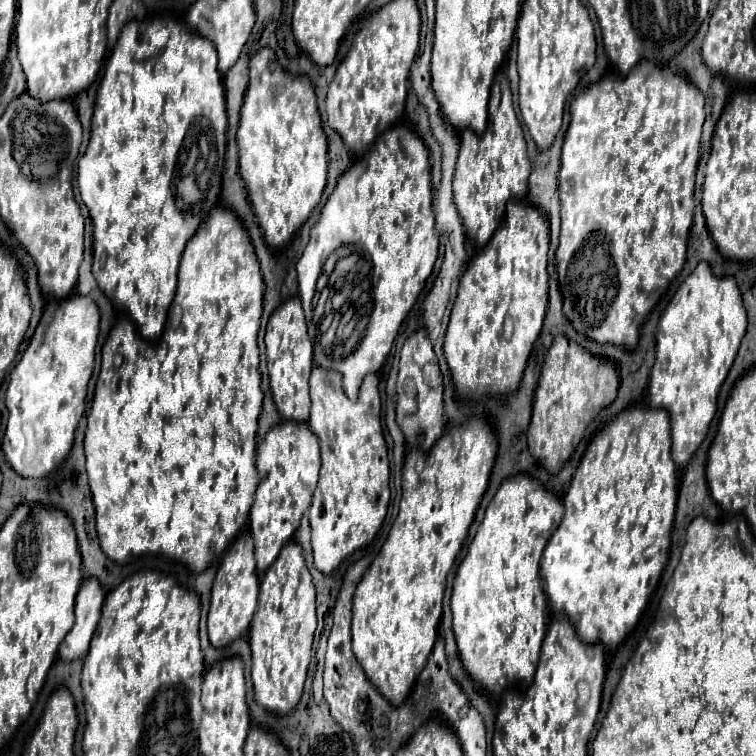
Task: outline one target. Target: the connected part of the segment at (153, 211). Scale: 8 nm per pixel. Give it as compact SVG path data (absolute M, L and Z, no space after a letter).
M152 16L146 20L130 20L124 30L120 32L120 38L106 62L104 76L100 80L96 102L94 102L94 114L92 114L92 136L90 144L86 148L86 154L78 162L78 190L82 202L88 206L92 224L94 224L94 266L92 274L98 282L98 288L126 314L132 318L132 322L138 326L140 334L148 340L160 338L168 308L176 294L176 272L180 254L186 246L186 242L194 236L196 228L202 224L202 220L208 216L208 212L218 204L220 200L220 186L222 186L222 166L224 166L224 152L226 152L226 102L224 102L224 86L222 78L216 70L216 48L212 42L200 34L196 34L192 28L186 26L186 22L178 22L172 18L160 18Z

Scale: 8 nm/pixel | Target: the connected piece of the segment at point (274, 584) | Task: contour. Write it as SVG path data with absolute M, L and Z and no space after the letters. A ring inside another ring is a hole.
M288 542L276 562L266 570L258 608L250 624L250 650L252 650L252 682L254 696L260 706L270 712L288 714L300 700L310 664L310 650L316 632L316 606L314 584L304 562L304 552L298 542Z

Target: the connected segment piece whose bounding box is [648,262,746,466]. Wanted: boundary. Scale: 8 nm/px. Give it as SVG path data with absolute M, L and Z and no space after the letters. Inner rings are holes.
M700 262L696 270L686 278L680 290L670 300L668 308L664 310L658 330L656 330L656 362L650 372L648 384L648 400L654 408L664 408L670 414L672 422L672 458L678 466L686 466L700 442L704 440L708 426L716 412L716 398L718 390L734 362L738 352L740 340L746 332L746 310L740 298L740 290L734 278L720 280L712 274L708 262Z

